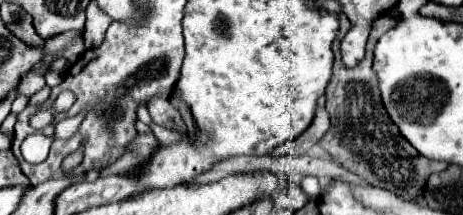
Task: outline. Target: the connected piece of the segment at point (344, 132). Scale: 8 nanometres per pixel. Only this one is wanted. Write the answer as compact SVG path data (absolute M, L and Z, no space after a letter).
M341 17L339 35L333 41L333 53L335 53L333 75L331 75L331 81L325 89L327 111L331 115L331 129L323 135L319 145L339 165L343 165L351 173L363 177L367 183L373 183L377 187L383 187L387 191L395 191L395 193L407 197L409 193L417 193L417 191L423 189L423 181L425 181L427 175L447 169L447 163L433 161L433 159L427 159L427 157L419 155L413 149L413 145L403 139L397 125L391 121L391 117L387 115L387 111L383 107L379 81L377 81L377 75L371 69L371 63L373 63L375 43L393 25L395 25L395 21L391 17L379 17L377 21L373 21L369 41L367 41L367 53L365 53L363 61L357 63L357 67L349 69L341 61L339 43L345 37L345 33L349 31L351 23L349 23L347 17Z

